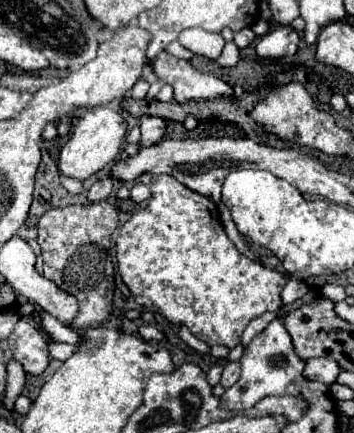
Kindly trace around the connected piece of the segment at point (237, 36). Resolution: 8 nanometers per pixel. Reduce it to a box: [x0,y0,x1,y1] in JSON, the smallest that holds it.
[234,29,256,49]

